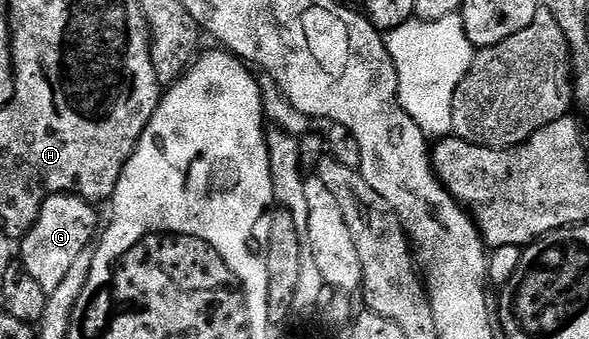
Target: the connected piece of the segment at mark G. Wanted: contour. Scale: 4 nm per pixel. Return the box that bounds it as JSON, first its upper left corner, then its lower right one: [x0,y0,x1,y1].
[19,195,98,293]

